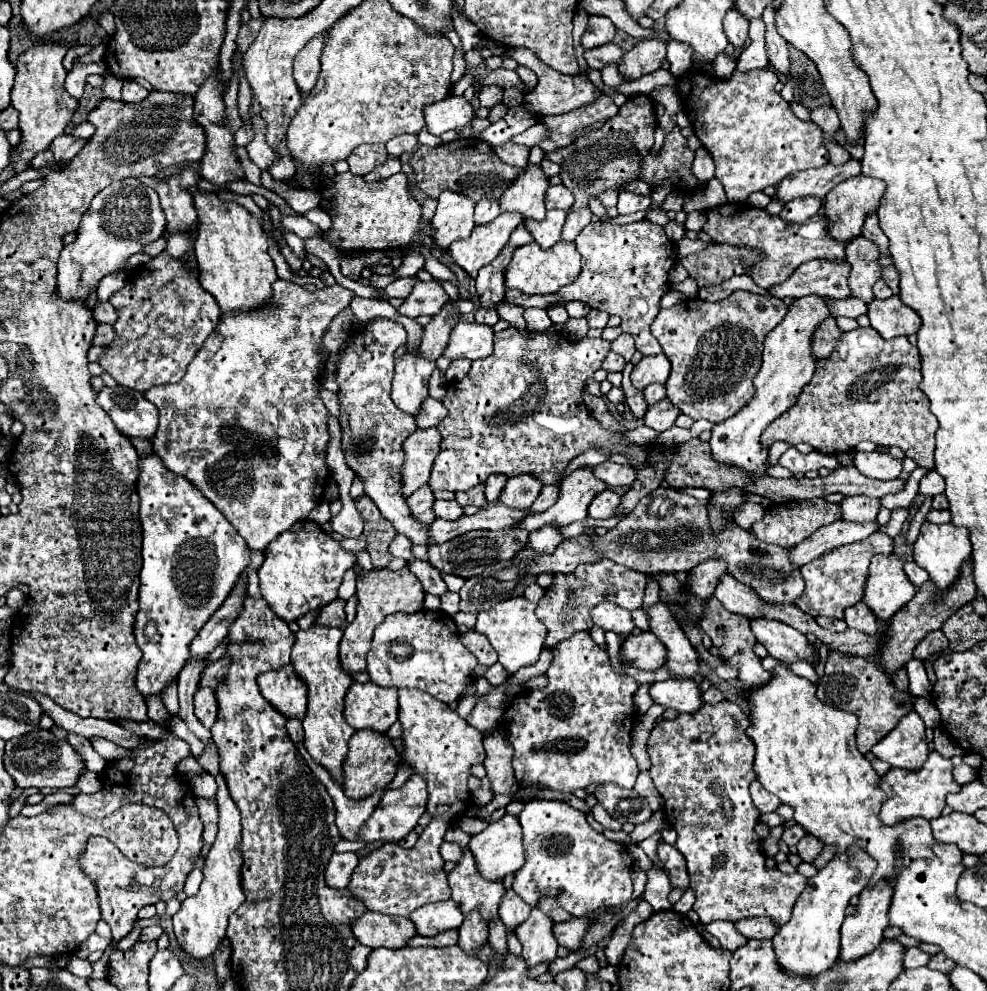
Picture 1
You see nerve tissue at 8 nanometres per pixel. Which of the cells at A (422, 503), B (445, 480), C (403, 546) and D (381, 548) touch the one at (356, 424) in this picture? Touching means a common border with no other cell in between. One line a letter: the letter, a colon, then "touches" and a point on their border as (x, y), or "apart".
A: touches (413, 515)
B: apart
C: touches (406, 537)
D: touches (380, 512)

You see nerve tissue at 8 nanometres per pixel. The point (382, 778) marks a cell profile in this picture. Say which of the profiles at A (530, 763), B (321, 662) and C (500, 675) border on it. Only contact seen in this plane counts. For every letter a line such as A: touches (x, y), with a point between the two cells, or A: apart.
A: apart
B: touches (345, 757)
C: apart

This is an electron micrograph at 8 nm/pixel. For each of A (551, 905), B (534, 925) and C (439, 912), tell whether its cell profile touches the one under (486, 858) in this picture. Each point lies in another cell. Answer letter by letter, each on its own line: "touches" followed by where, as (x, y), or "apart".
A: apart
B: apart
C: apart

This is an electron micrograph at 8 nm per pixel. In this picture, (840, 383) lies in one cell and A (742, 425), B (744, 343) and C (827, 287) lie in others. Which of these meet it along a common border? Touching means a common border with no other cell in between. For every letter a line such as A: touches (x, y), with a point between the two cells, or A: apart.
A: touches (788, 408)
B: apart
C: apart

